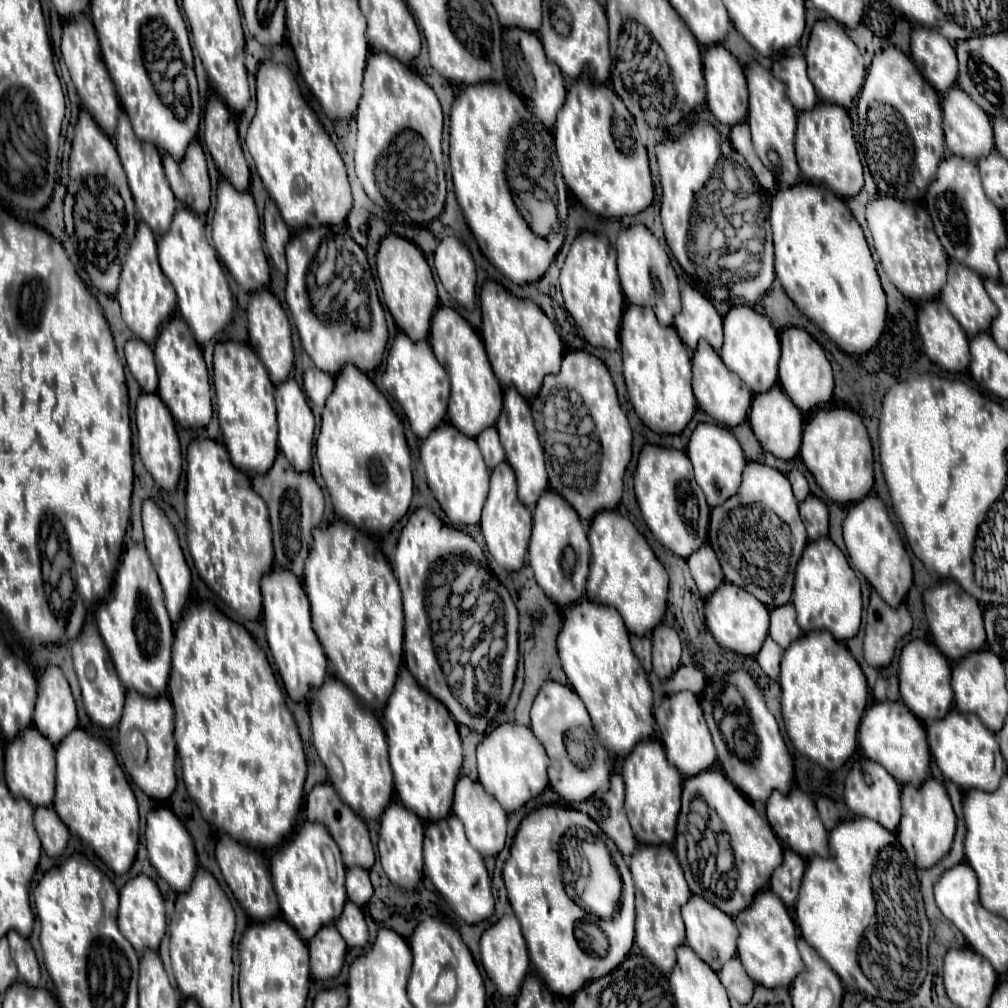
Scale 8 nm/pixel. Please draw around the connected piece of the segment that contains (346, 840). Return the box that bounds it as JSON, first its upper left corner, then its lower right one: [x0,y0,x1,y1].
[305,784,375,870]

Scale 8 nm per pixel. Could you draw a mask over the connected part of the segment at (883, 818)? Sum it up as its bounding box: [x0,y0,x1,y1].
[845,758,901,832]

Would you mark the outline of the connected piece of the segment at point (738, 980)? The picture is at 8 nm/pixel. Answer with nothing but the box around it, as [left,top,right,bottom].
[719,956,755,1004]

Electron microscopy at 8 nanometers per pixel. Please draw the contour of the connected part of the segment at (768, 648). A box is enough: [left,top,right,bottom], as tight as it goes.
[755,638,783,680]

